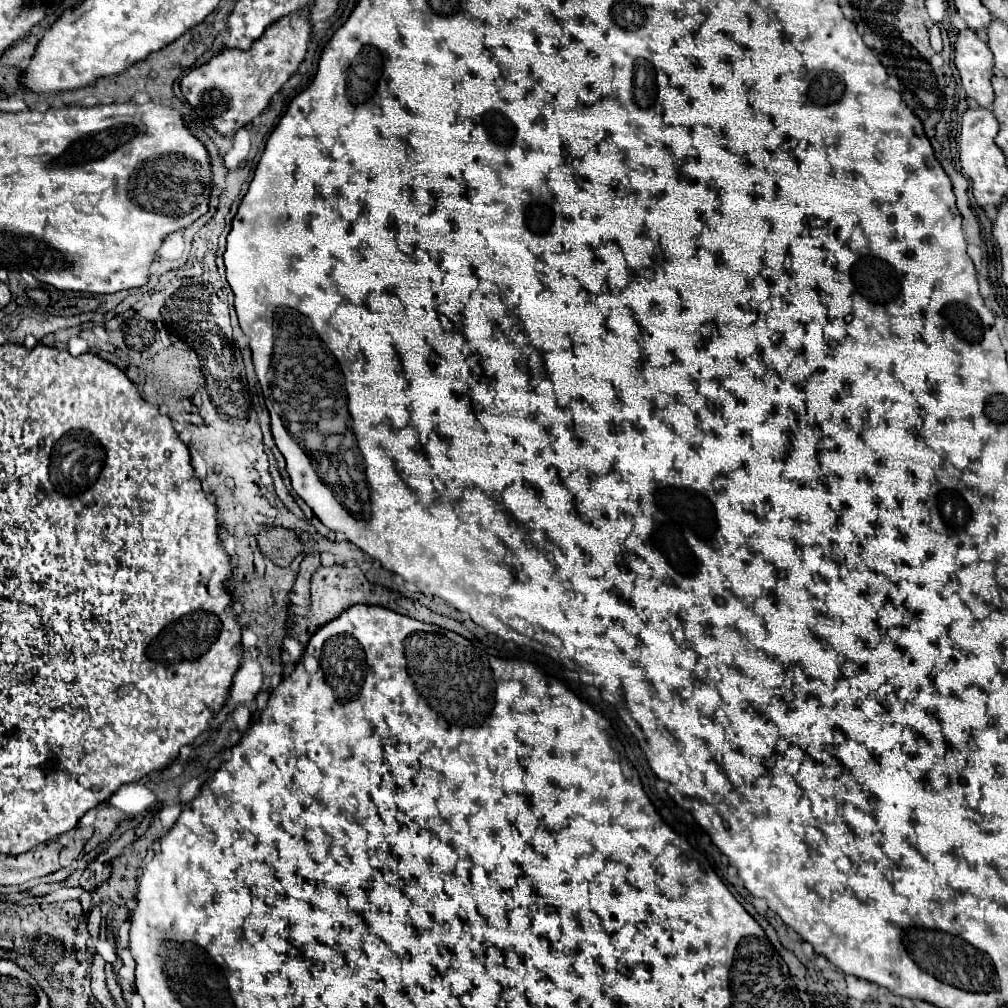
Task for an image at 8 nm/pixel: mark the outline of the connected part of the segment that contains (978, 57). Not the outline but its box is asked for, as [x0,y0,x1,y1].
[955,28,995,108]

